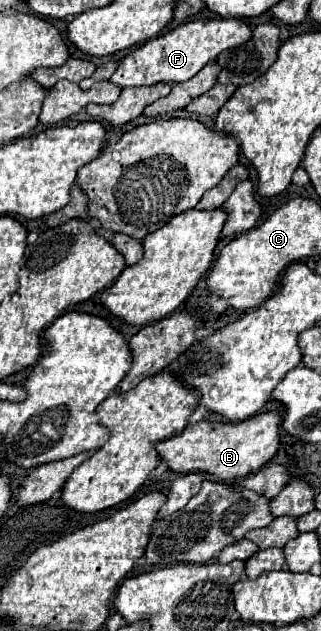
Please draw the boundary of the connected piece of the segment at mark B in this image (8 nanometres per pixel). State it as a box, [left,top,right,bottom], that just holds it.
[157,411,283,481]

